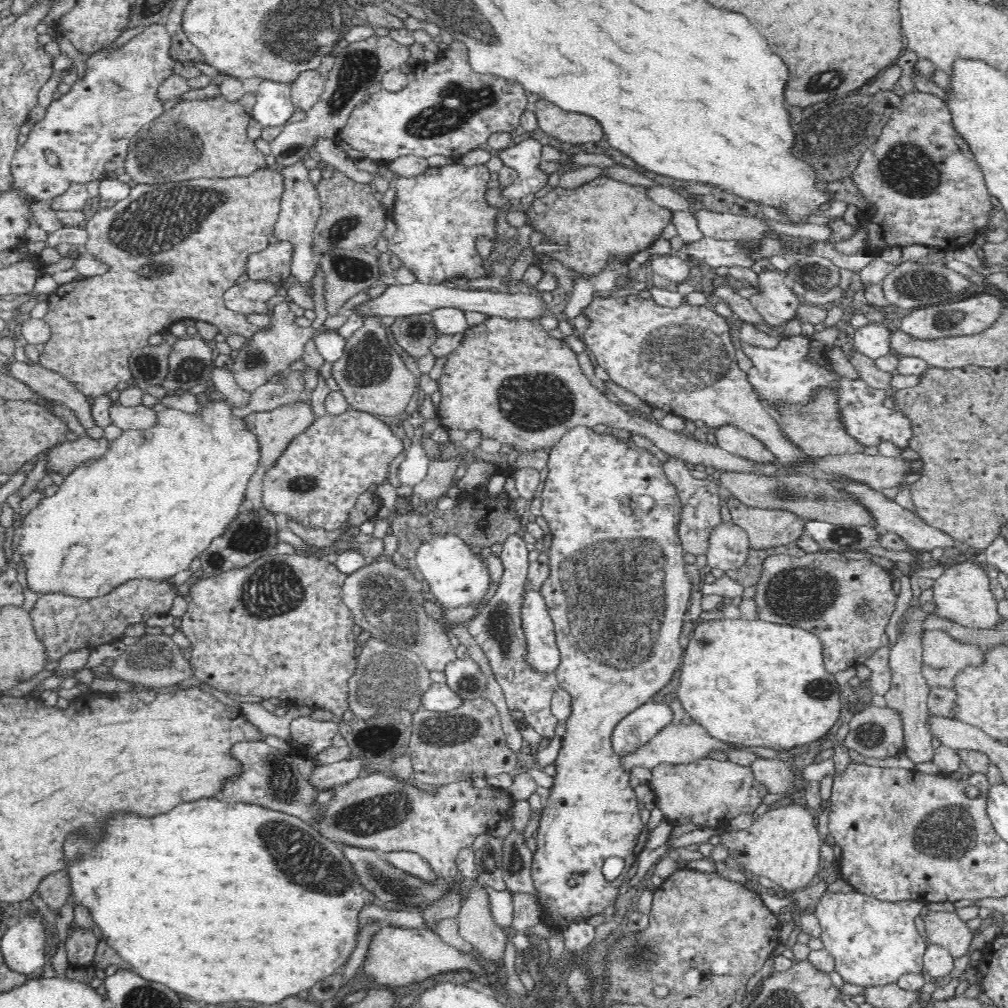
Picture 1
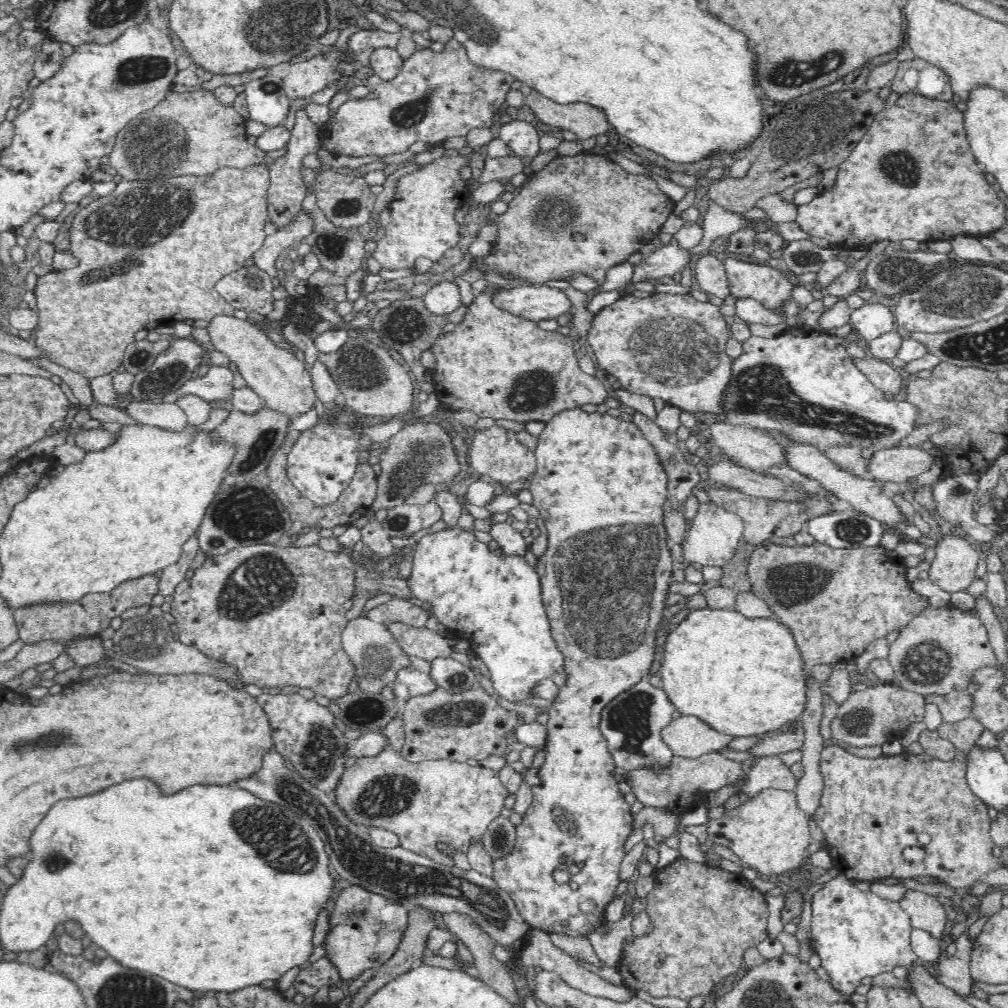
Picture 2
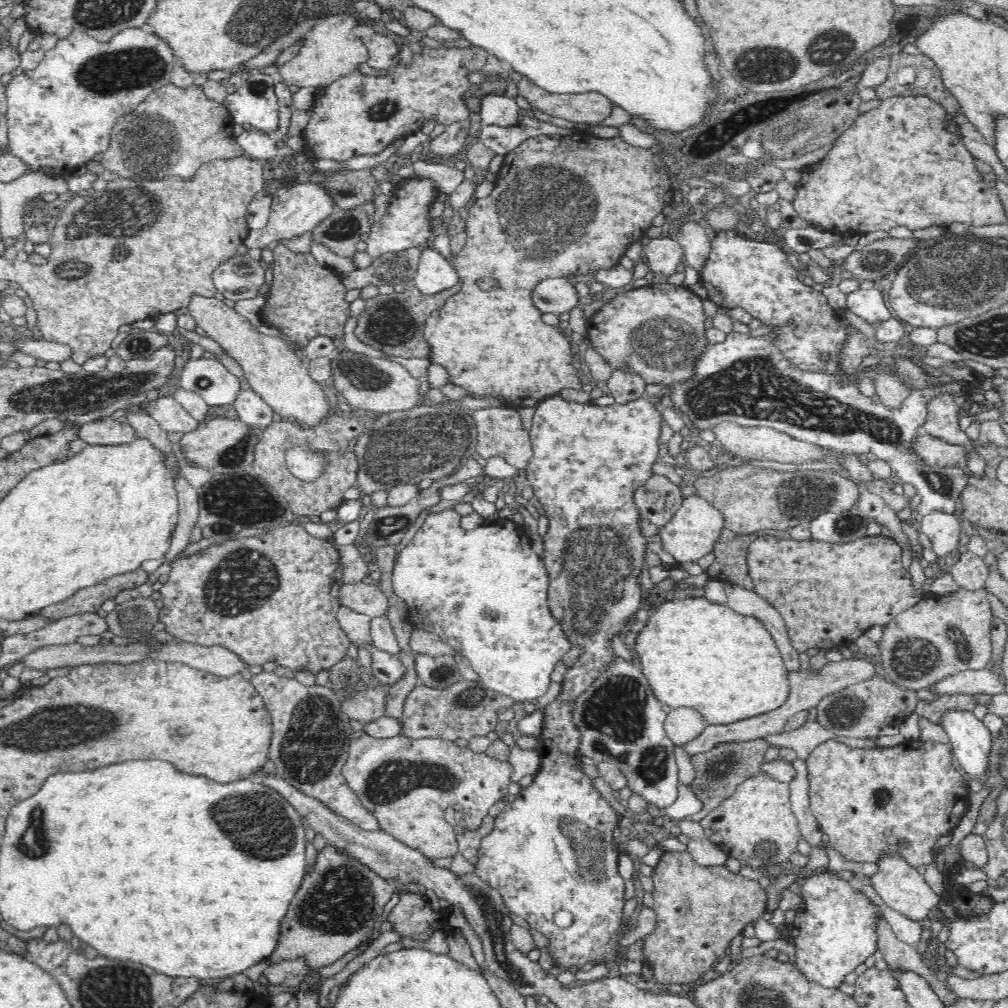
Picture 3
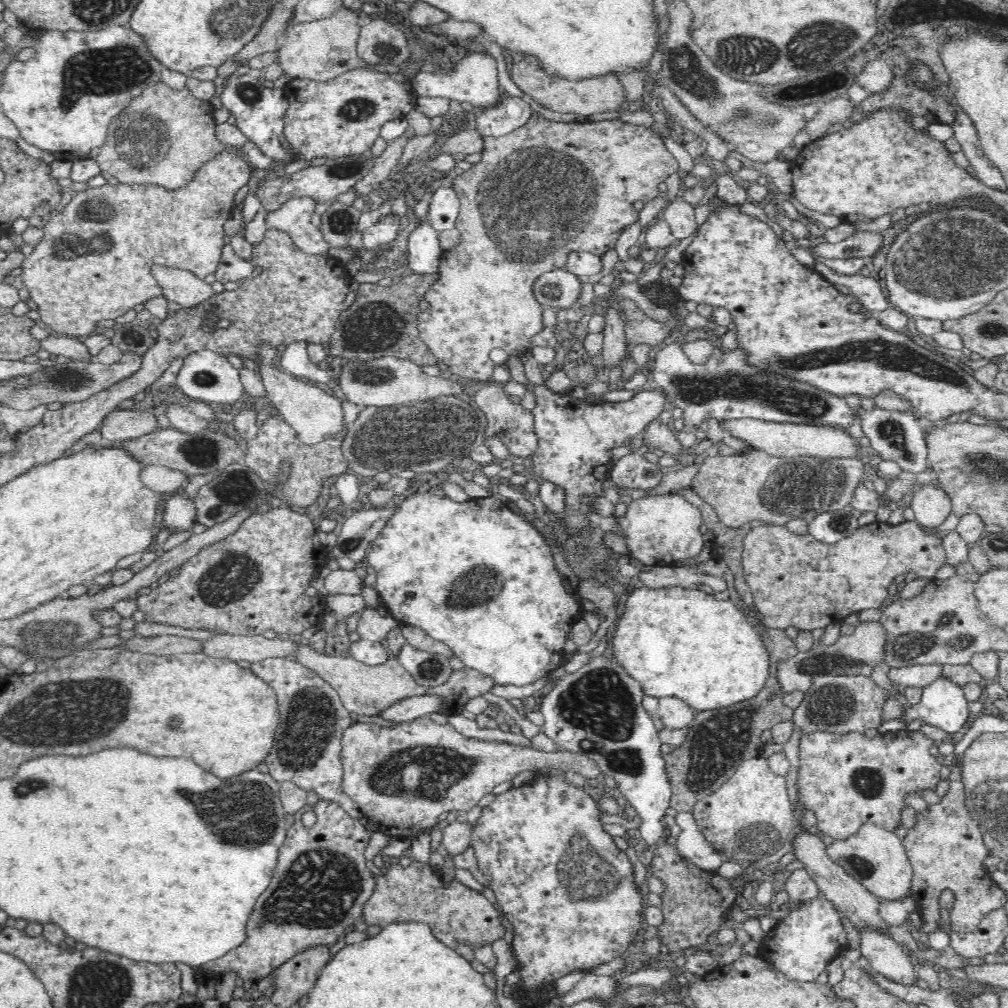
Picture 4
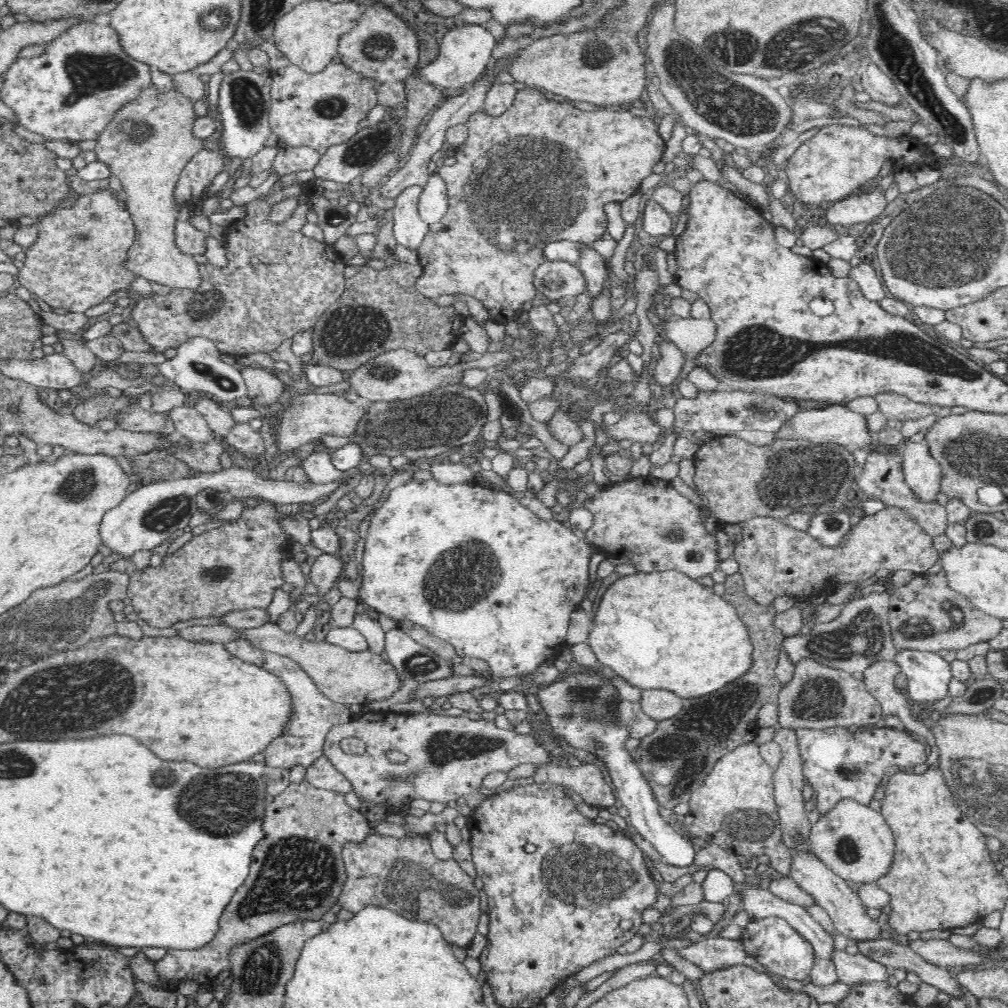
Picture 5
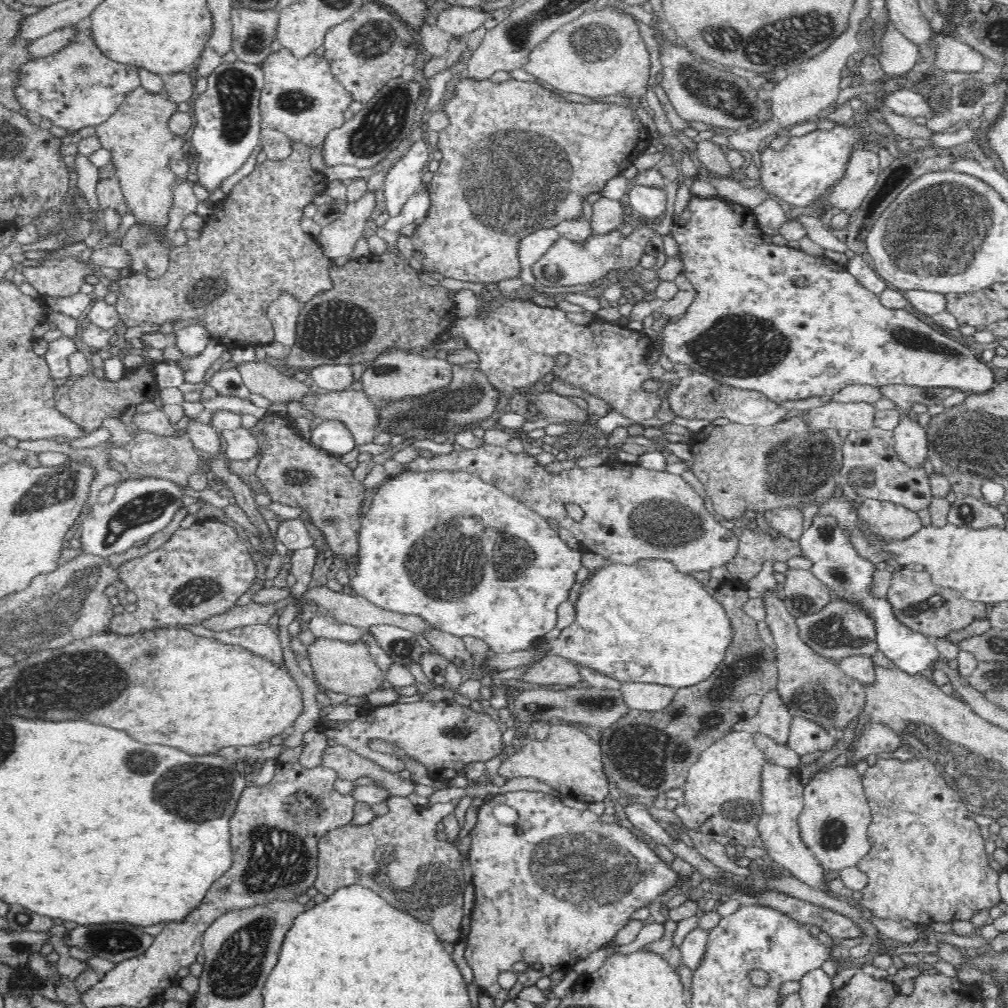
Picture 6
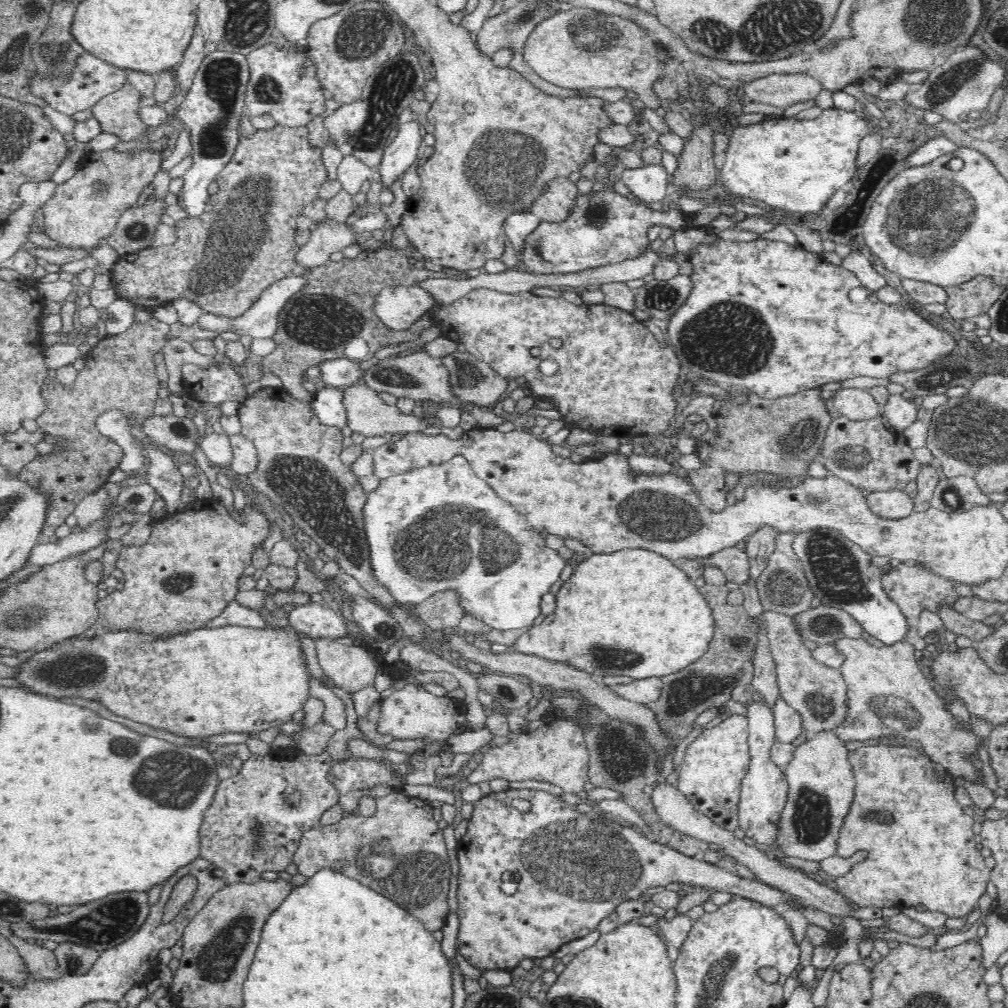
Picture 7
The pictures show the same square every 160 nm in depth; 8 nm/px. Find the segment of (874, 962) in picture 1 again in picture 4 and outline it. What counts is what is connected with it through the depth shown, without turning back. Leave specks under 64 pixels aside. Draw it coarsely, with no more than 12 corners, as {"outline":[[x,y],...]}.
{"outline":[[820,893],[764,936],[762,956],[812,983],[848,947],[844,916]]}

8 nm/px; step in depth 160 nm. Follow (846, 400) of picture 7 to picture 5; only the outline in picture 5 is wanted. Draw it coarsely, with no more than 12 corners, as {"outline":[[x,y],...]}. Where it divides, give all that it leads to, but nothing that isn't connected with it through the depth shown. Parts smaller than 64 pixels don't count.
{"outline":[[841,403],[796,413],[776,432],[786,440],[850,449],[872,442],[866,416]]}

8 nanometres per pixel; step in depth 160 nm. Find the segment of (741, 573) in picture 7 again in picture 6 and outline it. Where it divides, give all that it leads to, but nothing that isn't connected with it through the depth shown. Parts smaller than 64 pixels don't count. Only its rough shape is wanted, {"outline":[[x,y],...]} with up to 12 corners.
{"outline":[[776,593],[760,598],[791,716],[844,728],[860,681],[800,639]]}

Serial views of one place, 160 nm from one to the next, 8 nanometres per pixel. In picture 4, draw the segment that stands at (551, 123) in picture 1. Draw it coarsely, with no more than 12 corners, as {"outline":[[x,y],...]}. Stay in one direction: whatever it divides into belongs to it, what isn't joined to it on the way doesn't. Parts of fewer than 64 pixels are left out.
{"outline":[[538,55],[512,64],[511,79],[552,111],[590,118],[626,102],[619,72],[571,80]]}

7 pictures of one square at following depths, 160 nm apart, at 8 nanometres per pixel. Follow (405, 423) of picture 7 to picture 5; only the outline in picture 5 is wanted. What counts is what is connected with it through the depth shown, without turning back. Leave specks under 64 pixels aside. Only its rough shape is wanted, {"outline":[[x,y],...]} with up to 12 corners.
{"outline":[[343,394],[290,397],[278,458],[322,435],[348,438],[367,412]]}

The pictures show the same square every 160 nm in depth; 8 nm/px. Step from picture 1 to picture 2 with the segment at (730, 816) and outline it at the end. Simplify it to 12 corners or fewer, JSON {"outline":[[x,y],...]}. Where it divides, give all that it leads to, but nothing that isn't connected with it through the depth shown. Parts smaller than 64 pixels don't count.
{"outline":[[718,752],[674,755],[664,773],[626,770],[631,799],[697,817],[700,794],[745,779]]}

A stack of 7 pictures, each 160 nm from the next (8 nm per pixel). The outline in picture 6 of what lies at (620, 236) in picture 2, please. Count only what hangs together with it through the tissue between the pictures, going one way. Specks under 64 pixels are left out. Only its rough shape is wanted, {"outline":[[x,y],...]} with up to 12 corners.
{"outline":[[468,75],[444,100],[427,272],[519,276],[653,142],[628,106]]}

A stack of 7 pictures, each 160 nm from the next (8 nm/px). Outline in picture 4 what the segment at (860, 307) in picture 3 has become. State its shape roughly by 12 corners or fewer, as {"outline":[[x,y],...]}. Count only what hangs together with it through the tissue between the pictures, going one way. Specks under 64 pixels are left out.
{"outline":[[819,260],[824,280],[849,289],[872,313],[889,307],[884,283],[859,273],[838,274]]}

